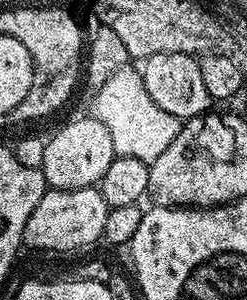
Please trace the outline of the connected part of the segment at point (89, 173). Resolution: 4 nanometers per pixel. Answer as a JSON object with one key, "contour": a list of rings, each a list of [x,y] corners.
{"contour":[[[86,114],[79,120],[70,120],[54,137],[49,137],[44,146],[44,162],[41,169],[50,188],[59,188],[60,190],[80,190],[81,188],[92,188],[99,184],[107,172],[108,166],[112,166],[114,161],[114,147],[112,146],[112,137],[108,134],[108,126],[100,122],[92,114]]]}

